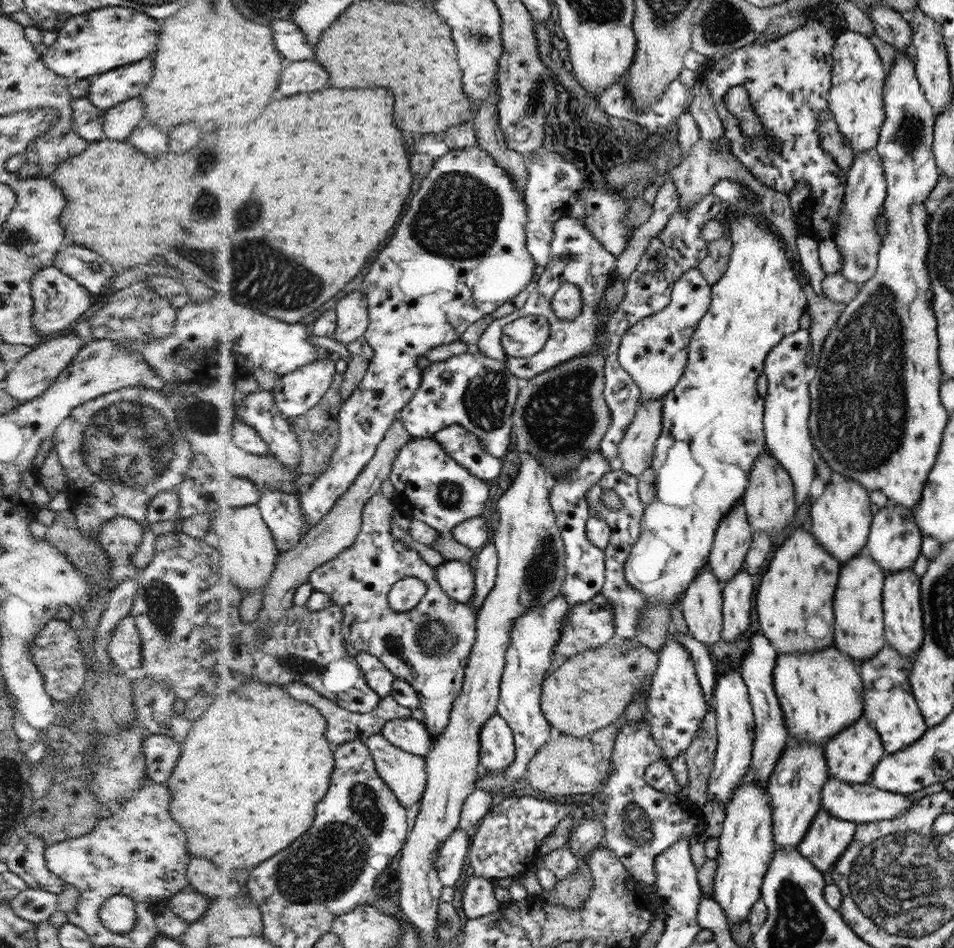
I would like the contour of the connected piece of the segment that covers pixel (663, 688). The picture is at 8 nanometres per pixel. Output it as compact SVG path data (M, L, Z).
M667 636L667 643L659 652L659 668L652 676L648 686L647 712L642 720L650 726L652 738L665 752L662 761L668 763L678 753L685 752L696 740L696 734L702 728L704 715L712 711L703 695L702 684L699 683L699 674L694 674L695 662L688 654L684 644L674 640L674 636Z

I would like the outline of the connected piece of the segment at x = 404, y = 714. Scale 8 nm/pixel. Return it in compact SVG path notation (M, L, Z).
M291 682L284 686L288 692L291 692L291 695L303 700L304 702L309 702L310 704L316 705L327 717L328 722L330 723L330 730L328 730L328 741L334 747L346 744L352 741L366 741L372 739L378 735L382 735L384 727L392 720L398 718L414 718L414 712L411 708L404 706L399 703L399 700L394 696L390 695L383 697L383 702L380 703L380 706L374 711L369 713L357 713L352 712L342 706L336 704L332 699L326 698L321 692L318 692L312 686L304 684Z

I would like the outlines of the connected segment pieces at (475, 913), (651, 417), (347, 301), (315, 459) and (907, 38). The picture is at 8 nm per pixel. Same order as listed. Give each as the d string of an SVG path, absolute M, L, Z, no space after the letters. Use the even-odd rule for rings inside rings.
M471 876L463 894L463 910L467 918L480 918L499 909L492 880Z
M654 398L638 407L638 414L627 428L620 444L616 467L636 478L650 468L663 428L663 398Z
M363 290L353 291L342 298L336 310L339 314L339 327L334 337L337 340L348 345L365 336L371 325L371 314L369 300Z
M345 373L337 374L332 389L314 410L304 414L304 416L298 416L298 418L288 417L288 420L292 422L294 431L300 438L300 444L302 444L302 464L300 464L300 470L296 470L299 475L311 474L319 478L332 464L342 439L340 415L343 409L342 390L346 377Z
M876 3L867 16L873 20L875 35L894 49L907 50L911 46L911 37L914 37L914 34L907 16L894 11L888 5L876 5Z

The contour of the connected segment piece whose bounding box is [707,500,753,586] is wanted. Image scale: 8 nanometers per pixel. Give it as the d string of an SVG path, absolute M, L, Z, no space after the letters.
M742 500L731 508L715 532L708 564L722 586L742 569L752 544L753 528Z

